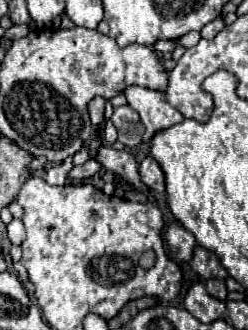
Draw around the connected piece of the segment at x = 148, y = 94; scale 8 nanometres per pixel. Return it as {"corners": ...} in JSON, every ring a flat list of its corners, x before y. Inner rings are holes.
{"corners":[[131,85,131,87,125,87,123,93,127,97,127,105,139,113,139,117,145,125,145,135,143,135,145,143,157,131,183,121,183,115,167,103,165,93,161,93,161,91]]}

